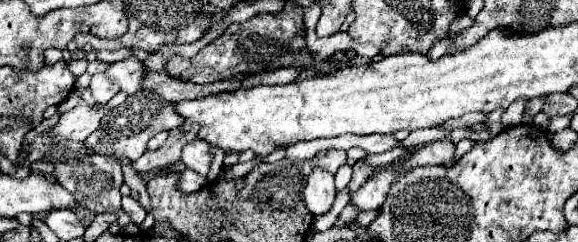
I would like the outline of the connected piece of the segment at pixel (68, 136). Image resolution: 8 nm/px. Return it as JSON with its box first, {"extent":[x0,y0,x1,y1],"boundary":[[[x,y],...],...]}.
{"extent":[47,100,107,142],"boundary":[[[83,100],[69,112],[61,114],[59,122],[55,124],[55,128],[51,128],[47,132],[47,136],[55,138],[61,136],[65,140],[75,140],[75,142],[83,142],[85,136],[89,136],[91,132],[95,132],[101,124],[101,118],[107,114],[107,108],[97,108],[97,106],[87,106]]]}

